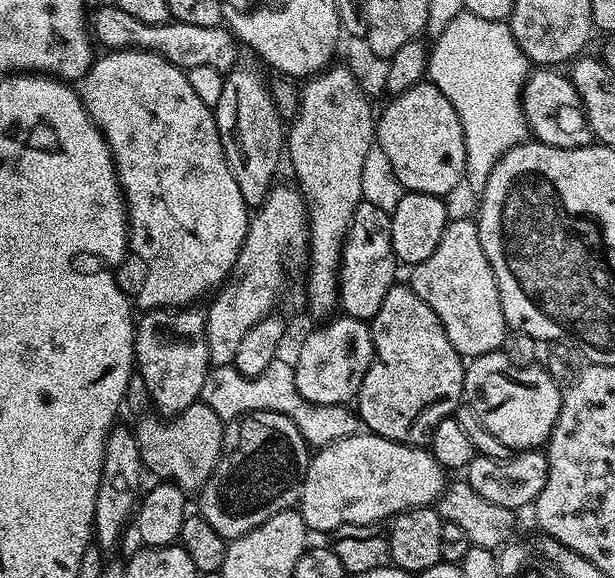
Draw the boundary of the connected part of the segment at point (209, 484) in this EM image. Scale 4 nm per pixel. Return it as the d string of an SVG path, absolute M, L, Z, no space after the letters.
M250 412L239 420L231 421L224 430L223 455L198 492L199 515L204 516L206 522L210 522L210 526L214 526L214 530L218 530L218 534L222 534L222 538L229 542L254 530L254 526L266 522L266 518L293 507L299 501L309 457L310 446L302 438L298 426L294 426L294 422L282 414Z

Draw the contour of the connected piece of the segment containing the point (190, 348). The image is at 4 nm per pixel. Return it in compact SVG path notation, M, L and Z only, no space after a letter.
M199 307L154 308L143 313L136 325L136 368L150 390L152 408L161 417L176 417L200 400L202 382L206 382L210 361L204 329L203 311Z

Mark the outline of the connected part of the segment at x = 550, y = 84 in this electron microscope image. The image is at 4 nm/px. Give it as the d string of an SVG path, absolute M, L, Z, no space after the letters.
M540 66L529 71L520 96L520 105L531 135L541 144L555 148L585 148L593 143L594 137L584 113L578 90L574 90L571 79L563 71L552 66Z

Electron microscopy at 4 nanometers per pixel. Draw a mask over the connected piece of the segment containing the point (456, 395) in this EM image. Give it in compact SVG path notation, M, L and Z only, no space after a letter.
M403 282L392 285L391 290L382 298L378 314L370 321L372 329L372 364L362 378L358 397L358 415L363 427L369 433L396 440L398 443L423 445L432 435L432 431L446 417L453 415L461 407L464 394L465 361L458 350L446 338L442 322L418 294Z

